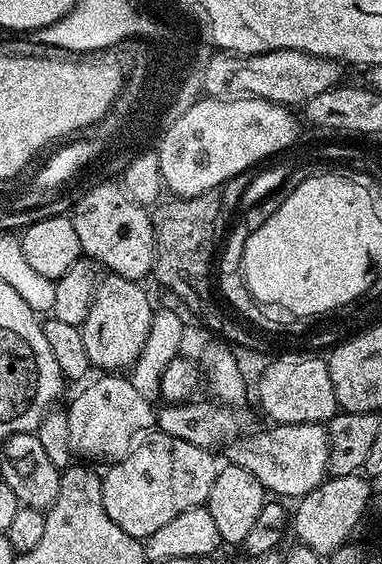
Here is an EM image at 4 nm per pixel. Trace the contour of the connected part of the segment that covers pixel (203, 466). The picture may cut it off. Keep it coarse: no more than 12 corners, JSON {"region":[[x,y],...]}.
{"region":[[155,433],[105,471],[108,516],[139,540],[205,503],[220,462]]}

